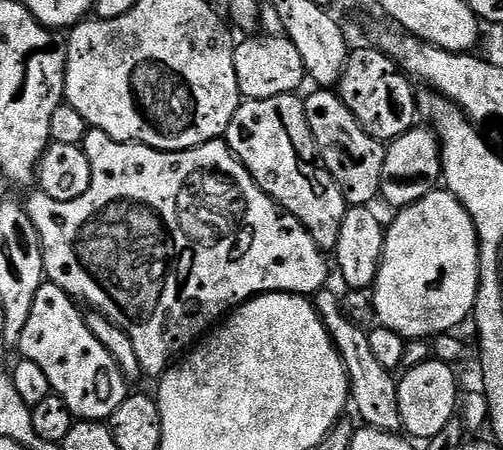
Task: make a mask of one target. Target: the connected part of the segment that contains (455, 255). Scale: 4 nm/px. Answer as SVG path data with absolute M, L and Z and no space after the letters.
M439 187L434 192L425 195L417 203L404 205L398 210L399 213L392 219L391 225L386 226L385 236L383 239L383 258L379 264L379 273L375 277L373 294L375 293L375 313L379 316L378 324L384 329L397 331L404 339L434 339L440 334L450 334L463 320L472 316L477 287L479 286L479 240L475 231L475 224L465 211L465 207L453 194L447 192L446 188Z

